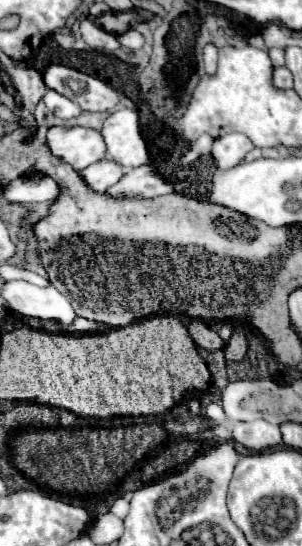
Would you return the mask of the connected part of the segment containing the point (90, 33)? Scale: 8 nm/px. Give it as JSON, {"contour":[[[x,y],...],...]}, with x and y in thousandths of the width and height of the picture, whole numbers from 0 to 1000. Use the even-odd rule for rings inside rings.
{"contour":[[[295,33],[262,37],[262,59],[268,59],[275,73],[281,73],[288,81],[301,81],[308,88],[321,88],[321,92],[374,95],[374,92],[394,88],[394,73],[387,73],[381,66],[368,66],[368,62],[348,62],[348,59],[328,55],[321,48],[308,48]]]}

